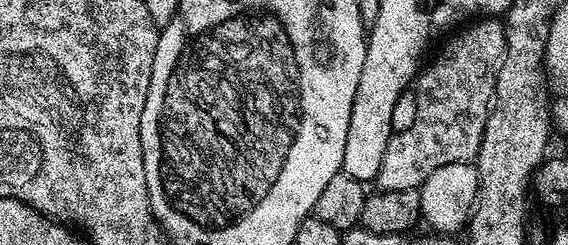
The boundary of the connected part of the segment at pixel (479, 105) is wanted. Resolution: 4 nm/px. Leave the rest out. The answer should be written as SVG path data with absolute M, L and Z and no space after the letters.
M481 18L465 27L469 26L470 28L463 29L458 36L451 37L442 46L441 53L422 67L415 81L417 94L415 122L411 122L407 130L394 132L390 136L375 181L380 191L420 189L435 170L452 164L463 164L476 157L483 138L485 123L489 117L489 109L493 107L497 75L503 66L503 58L507 54L507 38L505 25L497 18Z

